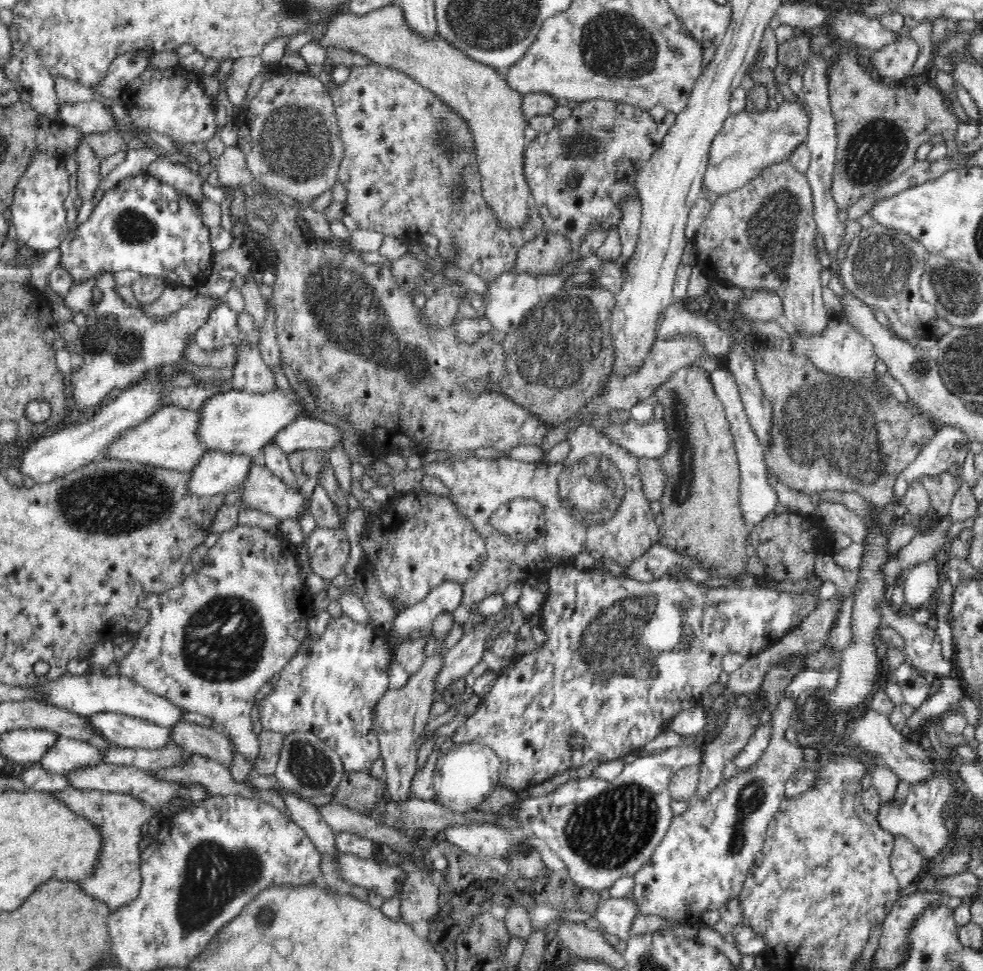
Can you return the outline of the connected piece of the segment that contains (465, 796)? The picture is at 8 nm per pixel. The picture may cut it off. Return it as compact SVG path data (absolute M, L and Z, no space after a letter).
M476 742L454 745L448 753L441 754L434 768L434 791L438 802L458 814L474 811L499 784L500 768L496 751Z

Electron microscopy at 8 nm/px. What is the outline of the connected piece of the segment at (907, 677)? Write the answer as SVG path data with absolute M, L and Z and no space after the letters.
M906 661L902 662L893 674L886 678L897 680L906 703L918 708L933 692L930 690L932 677L920 673L918 669Z

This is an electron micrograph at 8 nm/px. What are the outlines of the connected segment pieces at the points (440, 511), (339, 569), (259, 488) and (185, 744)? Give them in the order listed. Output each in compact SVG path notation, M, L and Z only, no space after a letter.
M423 489L396 494L378 514L367 515L359 543L364 551L364 559L358 568L358 576L371 572L376 577L384 596L389 601L395 596L404 609L424 600L432 588L446 580L462 584L468 578L474 577L478 566L487 556L484 539L470 523L470 519L454 506L450 496L436 496Z
M315 526L304 544L308 548L311 572L330 580L344 573L344 566L350 558L350 542L346 535L342 528Z
M258 461L250 470L239 491L240 507L248 510L256 508L276 516L280 521L286 518L298 520L304 504L306 504L306 510L309 510L310 496L306 499L300 493L300 489L294 490L284 484L282 479L272 474L262 461Z
M188 721L171 726L170 730L172 730L172 744L182 747L188 754L206 756L226 767L234 762L234 748L225 733L218 733L211 727Z

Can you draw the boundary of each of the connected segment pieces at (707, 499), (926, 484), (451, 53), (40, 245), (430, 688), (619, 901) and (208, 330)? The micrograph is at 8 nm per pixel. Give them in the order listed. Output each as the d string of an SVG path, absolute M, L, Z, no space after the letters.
M689 365L679 368L671 377L662 383L652 394L664 409L662 423L669 424L670 446L665 456L659 459L665 474L663 495L659 498L663 523L659 526L660 544L672 548L676 554L683 557L700 556L702 566L714 568L716 574L738 576L746 568L746 540L748 530L741 510L741 470L737 459L735 440L731 433L729 420L726 417L725 407L717 397L709 374L701 367Z
M941 472L936 476L923 476L919 478L921 485L926 489L931 500L931 508L942 517L949 514L952 498L960 490L962 481L955 473Z
M390 5L372 11L362 16L350 12L338 14L332 22L326 25L324 36L317 40L322 48L342 48L363 54L374 63L404 72L408 77L433 91L438 98L444 99L450 107L460 112L474 126L474 134L478 134L478 160L477 166L482 166L481 186L486 186L486 202L504 225L521 225L527 217L527 206L531 204L531 192L525 177L525 150L526 138L524 128L528 124L522 112L523 95L509 82L509 76L501 70L492 69L469 55L458 50L452 42L439 34L428 33L422 35L414 31L404 15L400 6Z
M37 149L31 156L29 163L23 170L22 176L15 183L11 205L11 220L15 226L17 237L29 248L39 253L54 250L69 233L66 223L64 200L70 190L70 174L59 158L46 153L39 153Z
M434 653L432 656L426 656L420 670L410 675L402 688L386 690L374 710L376 715L374 725L376 725L377 739L381 744L381 759L384 764L383 780L388 785L390 799L394 802L412 798L411 787L418 766L419 736L428 722L430 706L436 692L436 675L443 667L443 654Z
M624 897L610 898L604 905L599 905L590 918L600 929L627 940L631 936L632 922L637 916L638 906Z
M218 298L218 304L212 308L207 322L198 327L193 341L203 352L210 352L235 345L241 335L237 314L223 298Z

